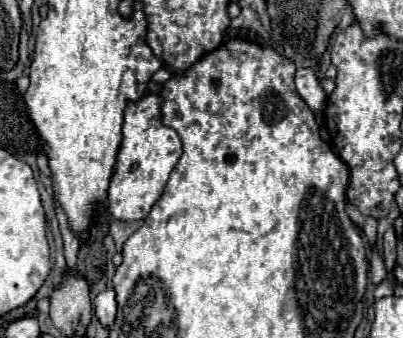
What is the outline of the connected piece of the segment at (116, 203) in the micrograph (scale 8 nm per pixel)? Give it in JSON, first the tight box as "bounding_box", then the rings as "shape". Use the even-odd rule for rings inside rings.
{"bounding_box":[108,94,182,220],"shape":[[[148,94],[142,96],[136,102],[128,102],[124,112],[124,126],[122,126],[122,146],[118,152],[116,172],[110,182],[108,190],[108,208],[110,214],[116,220],[140,220],[146,218],[150,208],[156,204],[156,200],[162,196],[164,186],[170,178],[170,172],[174,170],[180,154],[182,154],[182,142],[176,130],[168,128],[162,122],[162,98],[160,94]],[[132,164],[138,164],[134,170]]]}

